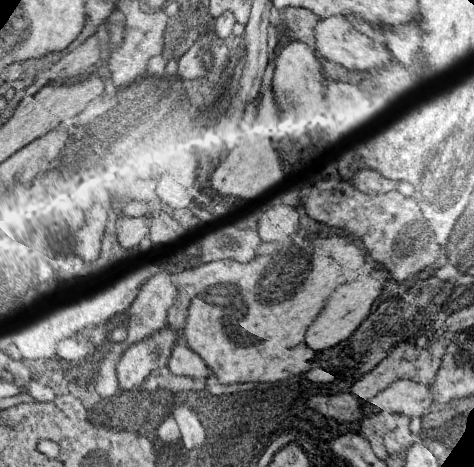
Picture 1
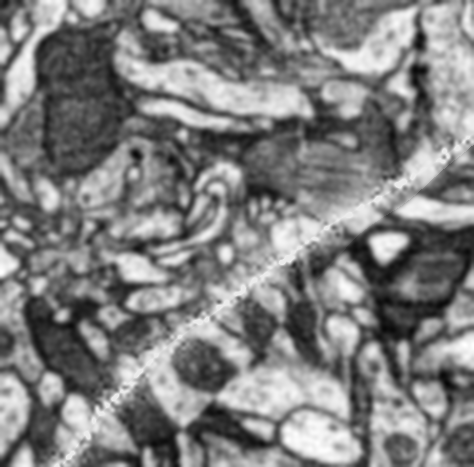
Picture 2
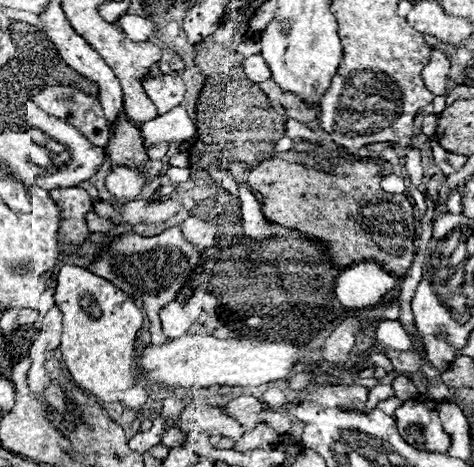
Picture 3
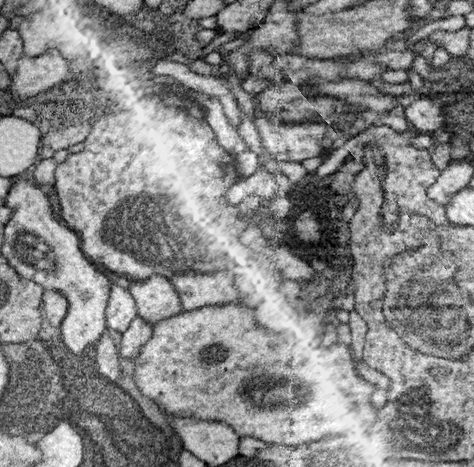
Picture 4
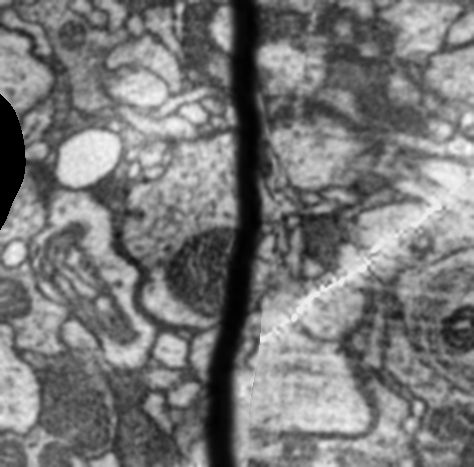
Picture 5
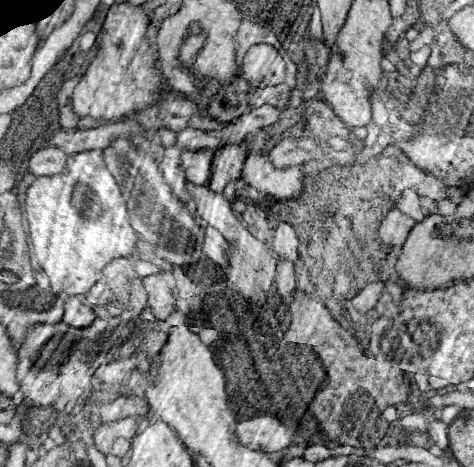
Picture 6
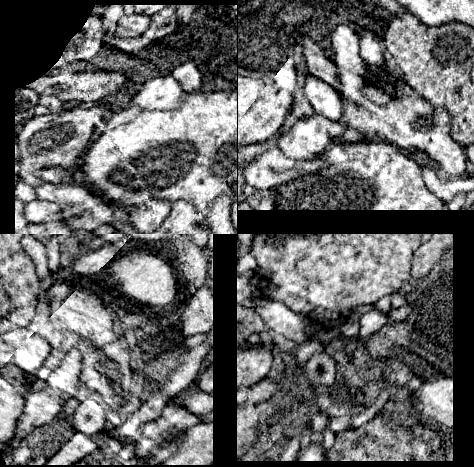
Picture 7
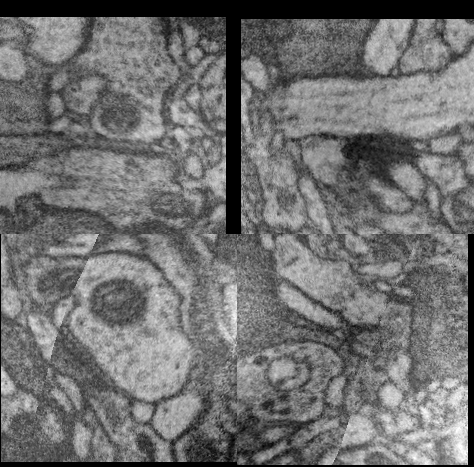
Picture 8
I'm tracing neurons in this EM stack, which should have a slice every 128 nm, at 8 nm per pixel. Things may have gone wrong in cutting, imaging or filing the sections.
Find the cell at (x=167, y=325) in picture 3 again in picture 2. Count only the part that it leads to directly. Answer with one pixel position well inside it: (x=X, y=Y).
(x=343, y=333)

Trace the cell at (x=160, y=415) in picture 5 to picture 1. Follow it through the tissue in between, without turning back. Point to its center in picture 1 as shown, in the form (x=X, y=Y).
(x=162, y=379)

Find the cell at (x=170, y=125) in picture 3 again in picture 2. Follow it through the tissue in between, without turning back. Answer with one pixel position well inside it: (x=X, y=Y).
(x=224, y=252)

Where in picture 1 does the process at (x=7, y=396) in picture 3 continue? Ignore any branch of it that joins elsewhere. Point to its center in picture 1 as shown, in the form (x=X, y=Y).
(x=193, y=434)

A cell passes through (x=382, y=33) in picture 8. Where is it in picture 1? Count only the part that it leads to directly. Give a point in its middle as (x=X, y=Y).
(x=297, y=83)

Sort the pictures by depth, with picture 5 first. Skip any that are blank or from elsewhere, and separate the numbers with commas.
5, 4, 7, 1, 2, 8, 6, 3

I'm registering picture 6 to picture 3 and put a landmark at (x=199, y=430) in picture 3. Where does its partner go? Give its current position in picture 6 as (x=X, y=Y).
(x=98, y=368)

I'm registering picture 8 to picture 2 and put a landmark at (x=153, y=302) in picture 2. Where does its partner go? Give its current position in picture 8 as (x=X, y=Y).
(x=66, y=252)

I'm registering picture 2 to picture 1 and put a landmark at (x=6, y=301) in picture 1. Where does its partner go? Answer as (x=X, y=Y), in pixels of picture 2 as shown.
(x=106, y=117)

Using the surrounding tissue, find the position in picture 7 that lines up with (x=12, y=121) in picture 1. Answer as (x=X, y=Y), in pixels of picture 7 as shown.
(x=294, y=423)

